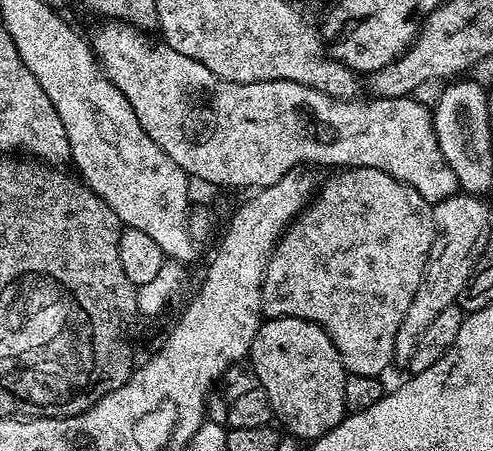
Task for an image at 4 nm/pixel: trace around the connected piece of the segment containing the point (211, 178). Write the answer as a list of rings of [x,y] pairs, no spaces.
[[[106,20],[101,24],[103,26],[95,28],[94,35],[89,35],[88,41],[91,50],[94,52],[94,57],[100,60],[101,68],[106,73],[106,79],[126,97],[128,104],[132,104],[132,112],[136,112],[136,120],[140,120],[140,128],[144,128],[144,132],[148,132],[148,136],[152,136],[152,140],[157,146],[164,148],[164,152],[168,152],[168,156],[172,156],[172,160],[176,160],[176,164],[180,164],[180,168],[191,179],[197,180],[199,178],[200,181],[211,182],[214,186],[254,186],[250,188],[261,188],[276,184],[276,180],[283,178],[290,170],[301,167],[303,164],[310,164],[306,162],[315,162],[318,166],[338,166],[334,168],[363,166],[364,168],[376,168],[380,172],[388,172],[388,176],[400,180],[406,186],[416,188],[416,192],[420,192],[420,196],[424,196],[424,200],[431,204],[443,202],[445,198],[451,198],[452,195],[459,193],[460,187],[456,173],[452,172],[452,168],[445,162],[445,158],[441,154],[440,144],[437,143],[431,111],[429,109],[426,111],[420,103],[413,102],[415,100],[413,97],[371,97],[370,102],[358,102],[359,100],[330,98],[324,92],[313,90],[311,86],[305,86],[299,82],[289,82],[288,80],[268,80],[267,82],[224,80],[220,76],[216,76],[216,72],[204,68],[204,64],[176,52],[171,46],[166,45],[165,41],[149,42],[146,39],[149,37],[143,31],[128,25],[127,22]]]

